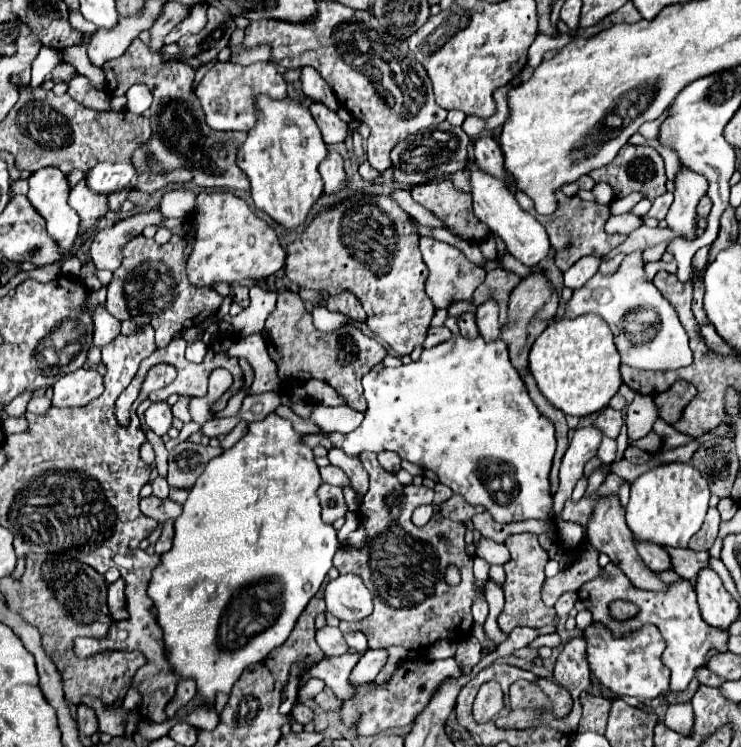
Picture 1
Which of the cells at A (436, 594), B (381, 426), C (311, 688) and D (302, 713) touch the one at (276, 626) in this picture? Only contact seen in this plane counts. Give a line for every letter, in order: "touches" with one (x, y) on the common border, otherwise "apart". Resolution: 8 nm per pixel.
A: touches (333, 555)
B: touches (306, 443)
C: apart
D: apart

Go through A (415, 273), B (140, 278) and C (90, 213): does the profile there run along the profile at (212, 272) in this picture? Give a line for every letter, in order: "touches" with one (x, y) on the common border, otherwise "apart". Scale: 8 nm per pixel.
A: touches (285, 257)
B: touches (188, 277)
C: apart

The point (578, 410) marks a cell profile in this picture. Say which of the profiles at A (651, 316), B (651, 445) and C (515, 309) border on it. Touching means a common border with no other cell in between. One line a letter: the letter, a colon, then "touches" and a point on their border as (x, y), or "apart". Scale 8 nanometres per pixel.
A: touches (606, 324)
B: apart
C: touches (535, 340)

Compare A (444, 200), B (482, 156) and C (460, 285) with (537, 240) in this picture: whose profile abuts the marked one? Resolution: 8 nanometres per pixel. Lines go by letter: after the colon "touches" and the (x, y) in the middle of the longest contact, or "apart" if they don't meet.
A: touches (477, 217)
B: touches (487, 172)
C: apart

